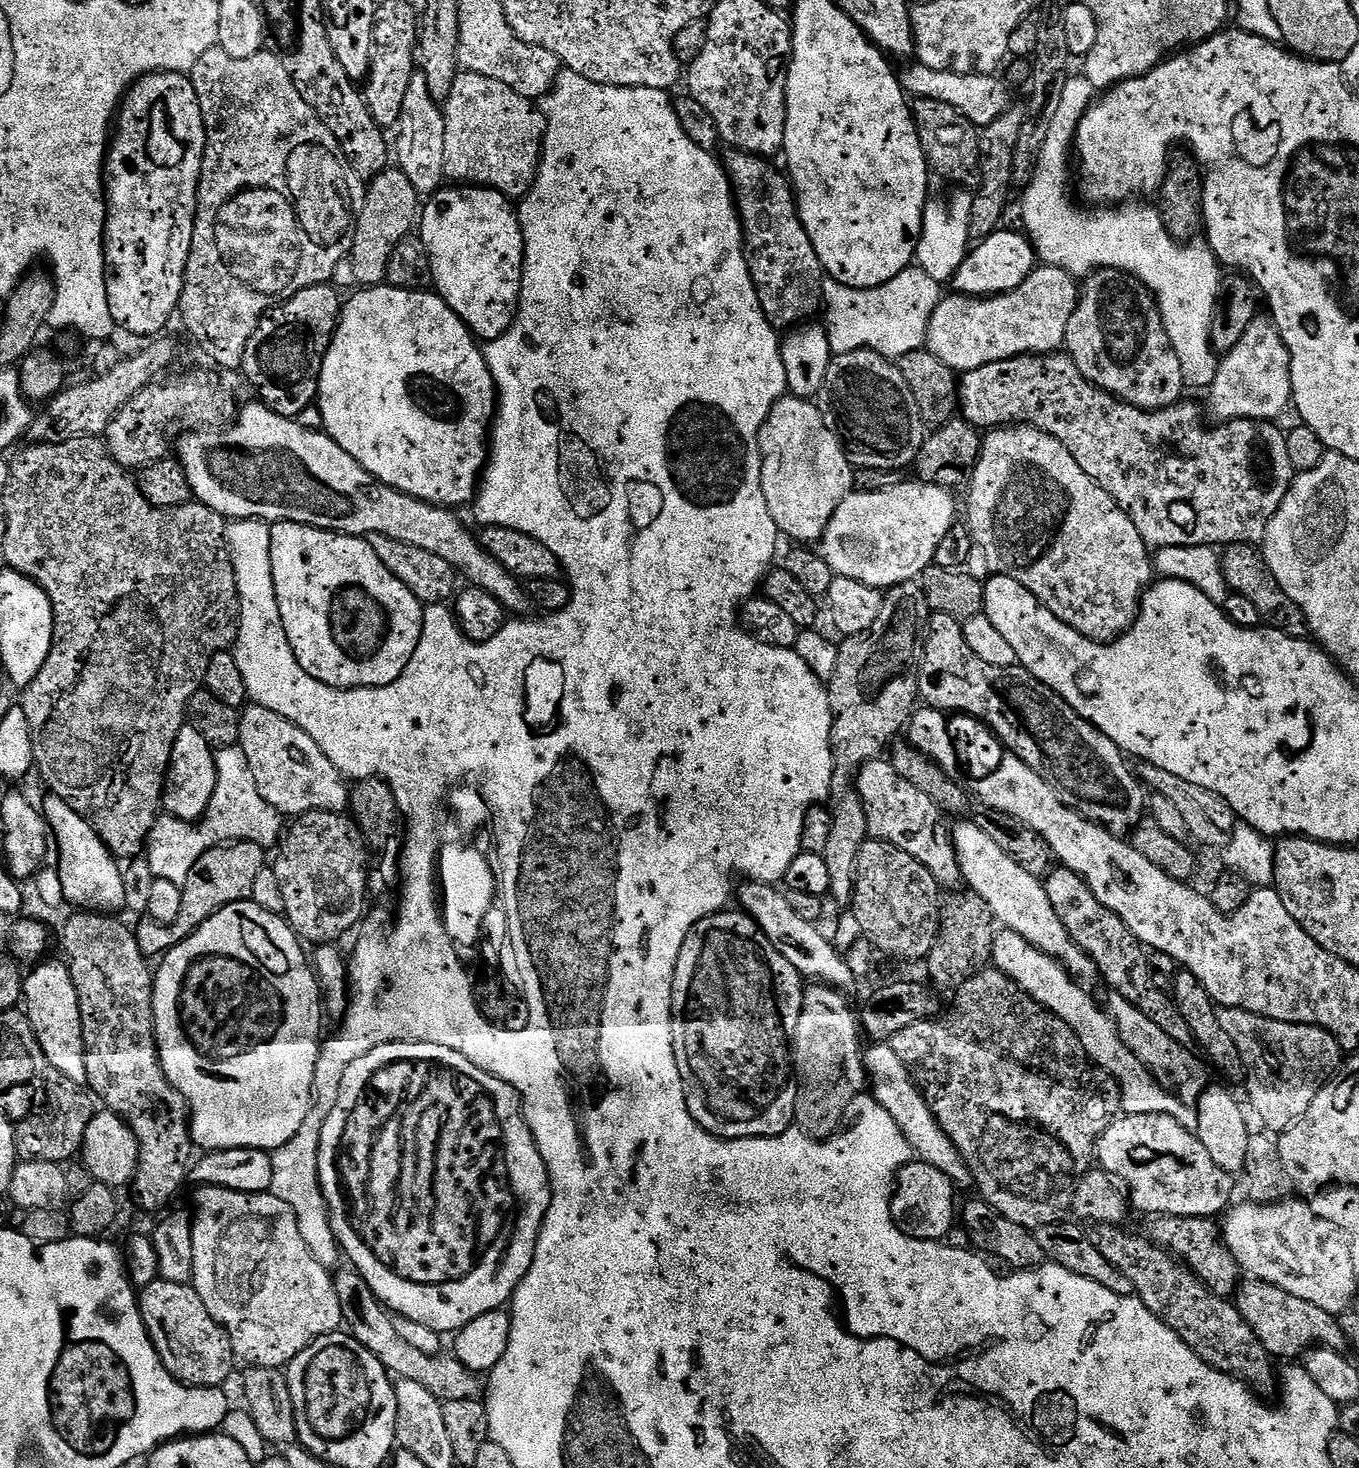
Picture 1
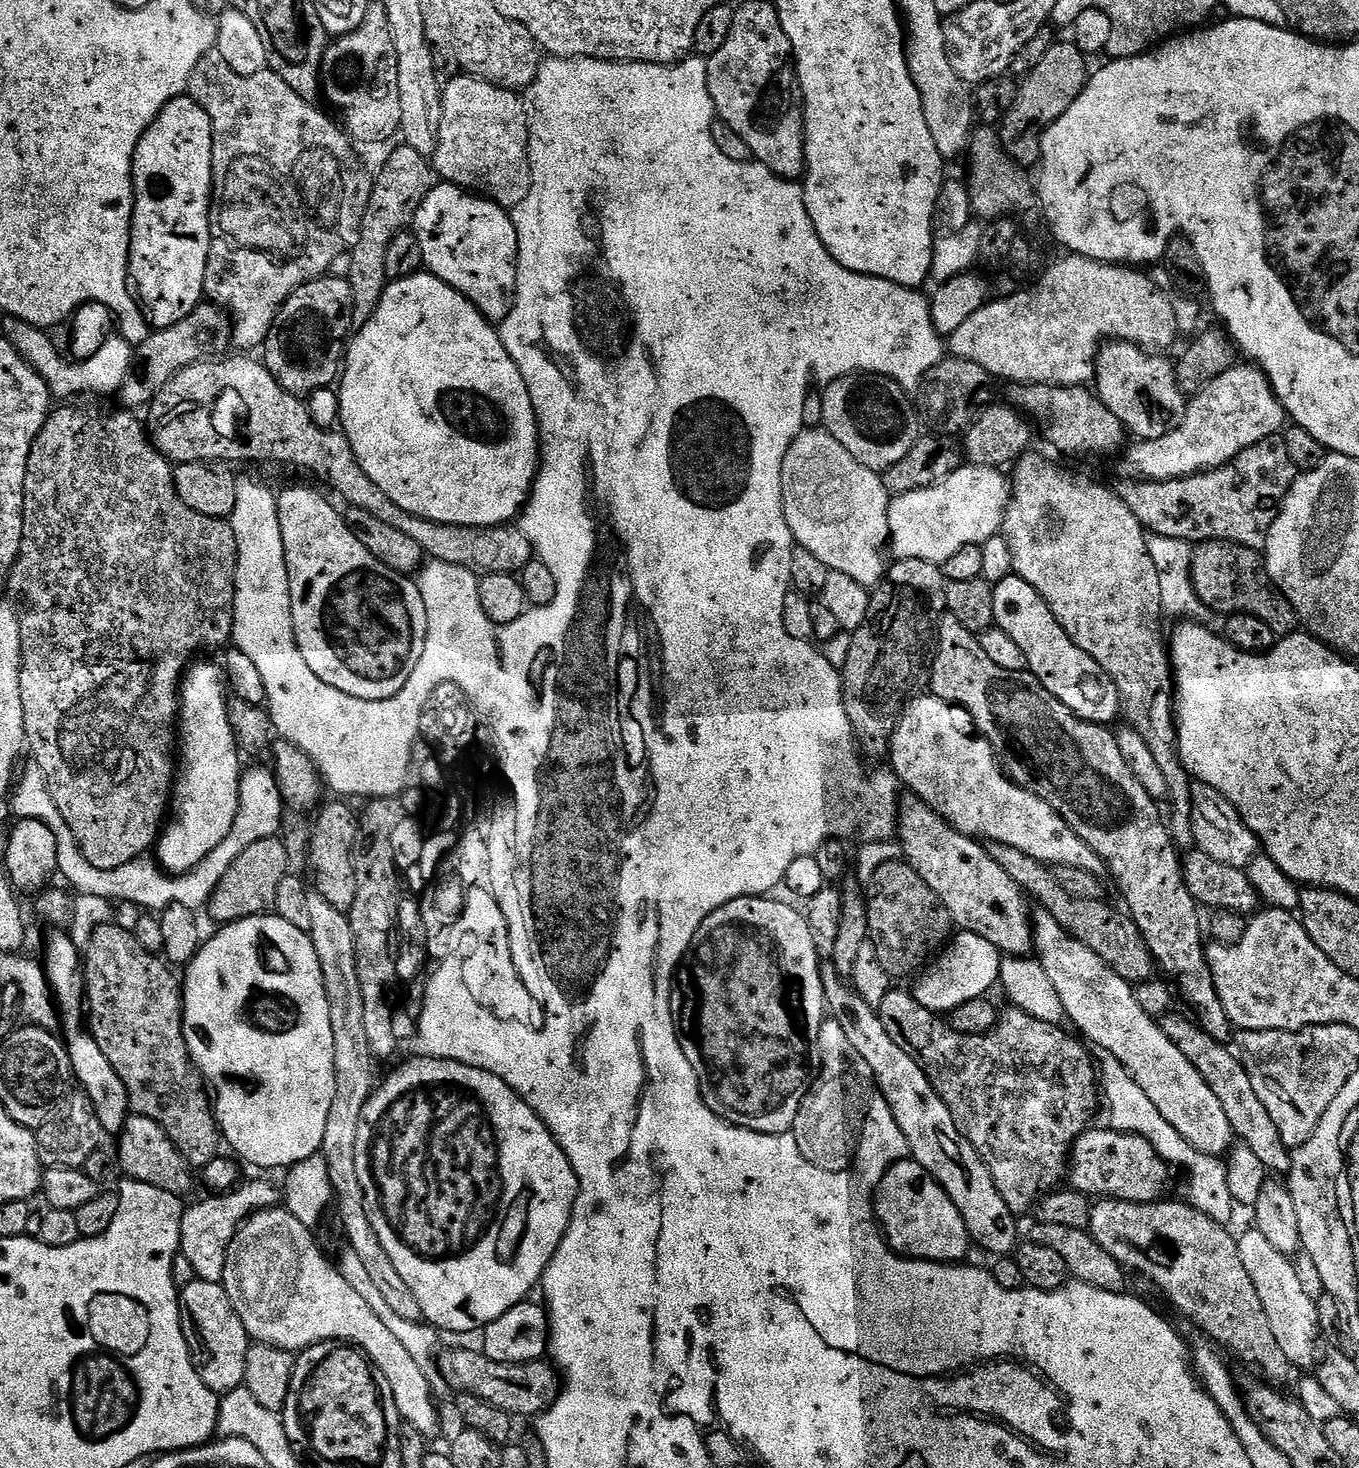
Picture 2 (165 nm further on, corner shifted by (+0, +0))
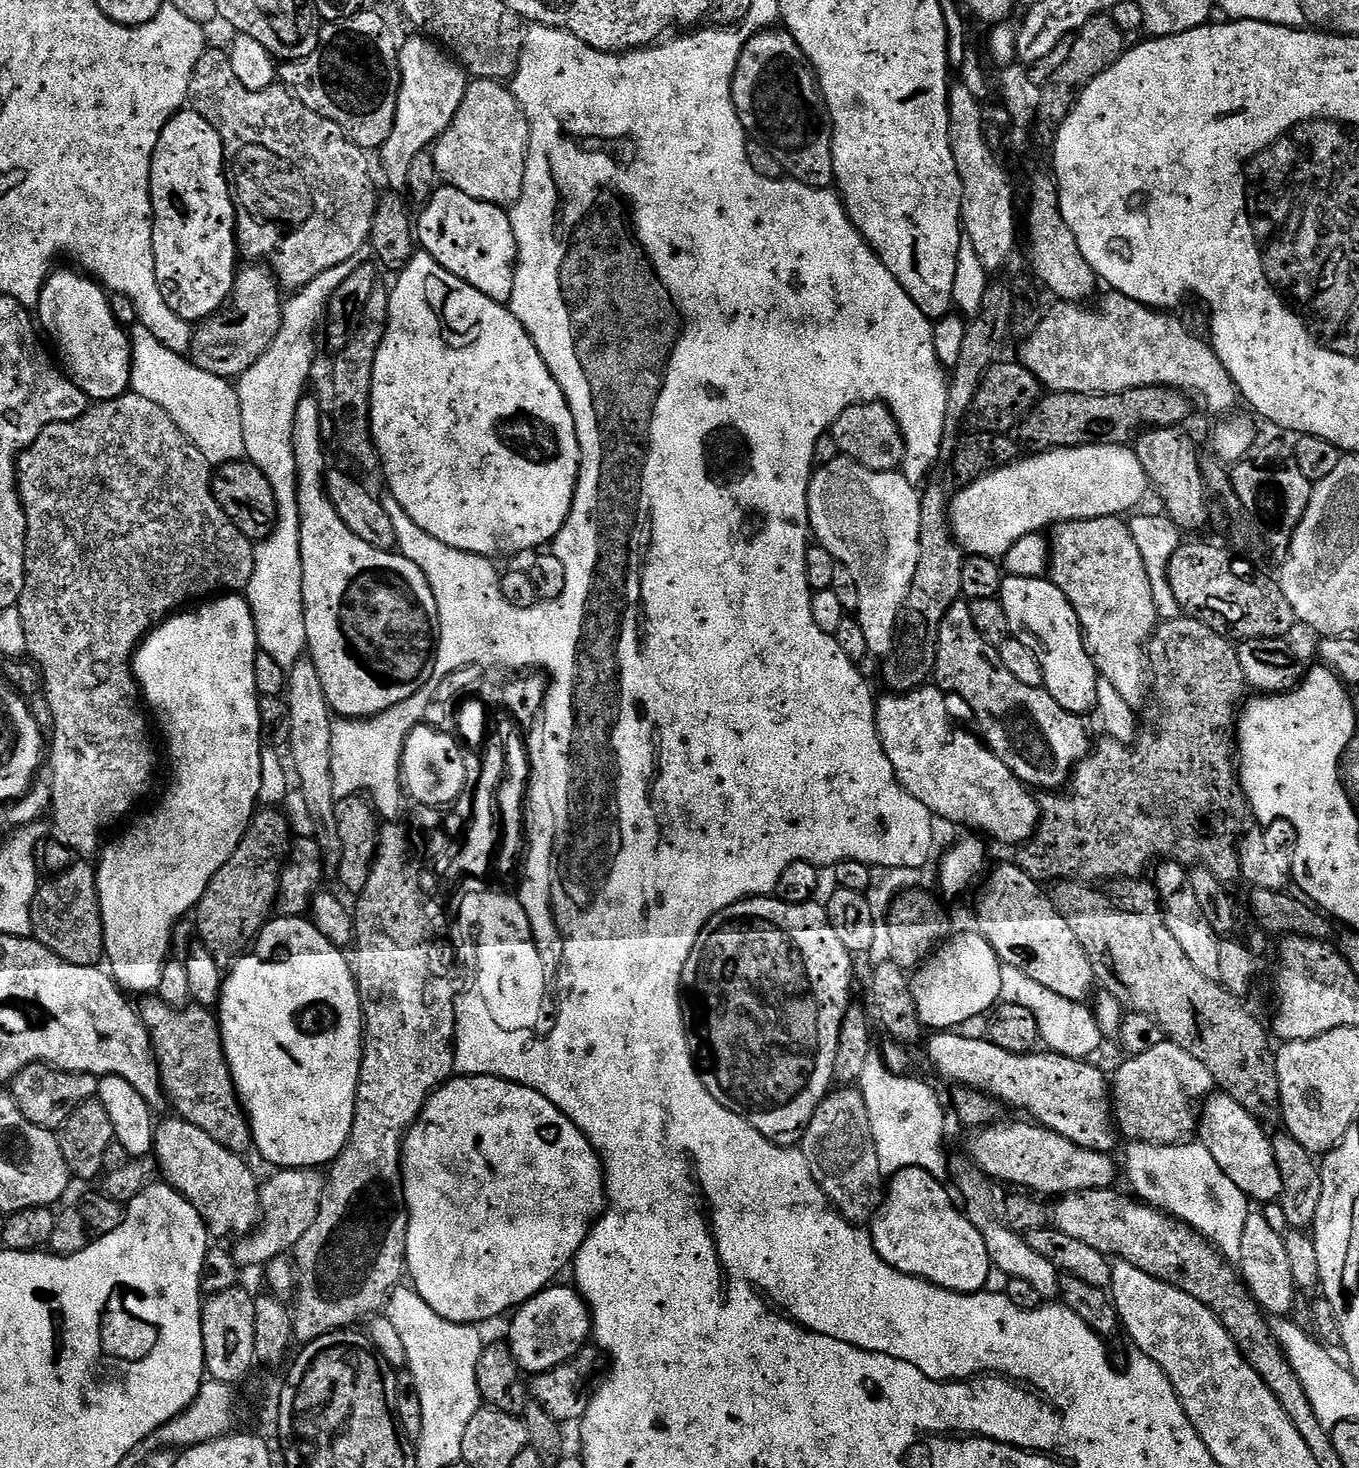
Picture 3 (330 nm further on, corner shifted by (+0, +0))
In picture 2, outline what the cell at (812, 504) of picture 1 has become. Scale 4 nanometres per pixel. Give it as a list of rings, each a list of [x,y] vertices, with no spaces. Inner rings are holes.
[[[812,426],[800,433],[784,459],[782,488],[793,541],[826,562],[829,572],[850,574],[863,588],[875,589],[886,575],[884,552],[890,544],[890,493],[883,475],[862,466],[826,430]]]

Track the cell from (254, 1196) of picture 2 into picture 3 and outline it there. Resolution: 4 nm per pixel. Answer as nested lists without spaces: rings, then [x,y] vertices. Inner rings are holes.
[[[281,1168],[273,1173],[268,1181],[260,1184],[260,1211],[262,1224],[264,1220],[264,1232],[253,1231],[252,1240],[234,1248],[235,1259],[241,1265],[267,1261],[275,1253],[272,1252],[275,1248],[295,1249],[302,1234],[312,1225],[316,1209],[320,1206],[322,1184],[320,1188],[319,1182],[312,1177],[315,1175],[298,1168]]]

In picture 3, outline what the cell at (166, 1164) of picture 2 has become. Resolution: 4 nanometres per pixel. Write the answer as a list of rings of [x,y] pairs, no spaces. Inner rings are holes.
[[[179,1118],[171,1119],[160,1120],[152,1137],[154,1160],[159,1171],[164,1171],[163,1179],[198,1210],[213,1237],[228,1236],[231,1232],[247,1233],[261,1215],[260,1184],[251,1166],[244,1161],[247,1159],[214,1142],[206,1130],[198,1130],[198,1126]]]

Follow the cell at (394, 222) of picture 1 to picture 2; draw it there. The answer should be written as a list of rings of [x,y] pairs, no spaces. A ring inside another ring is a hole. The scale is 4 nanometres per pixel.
[[[401,143],[399,147],[389,154],[384,169],[378,174],[375,173],[372,197],[362,218],[360,237],[350,253],[352,261],[348,264],[346,279],[350,282],[350,290],[354,294],[352,323],[356,326],[364,324],[372,317],[390,283],[386,274],[386,250],[390,250],[390,242],[415,221],[426,194],[430,194],[430,190],[438,183],[433,161],[429,157],[418,154],[418,150],[406,143]]]

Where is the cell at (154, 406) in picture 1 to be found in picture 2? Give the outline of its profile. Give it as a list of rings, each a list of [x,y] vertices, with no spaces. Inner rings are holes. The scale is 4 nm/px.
[[[248,354],[229,355],[229,360],[221,359],[219,362],[201,362],[184,368],[168,383],[161,392],[156,393],[152,397],[150,407],[147,409],[146,427],[148,435],[159,452],[162,453],[168,460],[172,461],[173,465],[189,464],[190,462],[198,462],[199,460],[206,460],[209,462],[237,462],[236,460],[273,460],[276,464],[293,464],[296,468],[305,468],[308,472],[313,472],[320,480],[325,480],[330,487],[336,492],[341,492],[344,495],[344,504],[349,508],[358,508],[366,510],[368,514],[374,514],[374,518],[378,518],[381,522],[386,522],[386,526],[394,526],[394,530],[402,530],[402,534],[406,534],[409,538],[414,538],[414,542],[418,542],[418,546],[422,546],[425,557],[438,560],[440,562],[448,562],[455,566],[462,566],[463,569],[472,571],[477,577],[489,576],[490,574],[518,574],[524,567],[528,565],[534,558],[534,545],[530,542],[530,538],[526,538],[526,534],[522,534],[522,530],[518,526],[513,526],[511,523],[499,524],[498,526],[490,526],[489,528],[479,528],[478,526],[454,526],[446,522],[430,522],[426,518],[418,518],[414,514],[410,514],[406,510],[402,510],[402,506],[398,506],[398,502],[390,499],[374,483],[371,478],[366,475],[366,470],[362,470],[362,462],[358,462],[358,458],[354,454],[354,450],[350,446],[350,442],[344,436],[343,431],[335,430],[331,432],[328,428],[323,428],[322,425],[316,424],[316,420],[312,417],[312,412],[307,408],[305,401],[299,396],[295,396],[293,392],[287,392],[277,380],[272,377],[270,370],[259,359],[251,360],[252,356]]]

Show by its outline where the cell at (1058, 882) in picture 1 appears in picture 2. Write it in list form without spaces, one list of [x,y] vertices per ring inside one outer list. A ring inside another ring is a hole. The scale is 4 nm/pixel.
[[[1169,1014],[1163,1017],[1163,1030],[1176,1043],[1178,1050],[1186,1054],[1186,1058],[1195,1066],[1198,1074],[1206,1078],[1206,1086],[1214,1090],[1218,1102],[1222,1102],[1222,1110],[1225,1111],[1226,1118],[1230,1118],[1233,1137],[1250,1150],[1254,1150],[1269,1173],[1291,1172],[1292,1152],[1286,1146],[1286,1142],[1282,1142],[1282,1134],[1278,1134],[1278,1126],[1274,1126],[1266,1106],[1262,1106],[1262,1098],[1258,1098],[1254,1090],[1254,1082],[1250,1082],[1250,1074],[1246,1070],[1243,1059],[1233,1049],[1232,1053],[1225,1041],[1215,1040],[1195,1019],[1187,1020],[1184,1016],[1176,1015]]]

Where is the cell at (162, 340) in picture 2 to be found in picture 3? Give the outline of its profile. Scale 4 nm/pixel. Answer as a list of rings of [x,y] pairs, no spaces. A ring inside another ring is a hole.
[[[252,262],[247,266],[249,268],[241,267],[237,271],[231,299],[220,311],[201,319],[192,333],[191,359],[199,368],[215,376],[239,378],[243,372],[250,370],[250,366],[254,366],[254,362],[268,349],[270,342],[274,342],[282,326],[284,300],[280,296],[280,281],[259,263]]]

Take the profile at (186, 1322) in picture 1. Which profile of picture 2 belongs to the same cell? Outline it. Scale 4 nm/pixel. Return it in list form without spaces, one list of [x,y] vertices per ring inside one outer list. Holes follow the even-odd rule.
[[[195,1278],[180,1292],[180,1322],[187,1328],[192,1361],[206,1386],[217,1394],[241,1387],[246,1374],[246,1354],[250,1337],[242,1318],[230,1302],[223,1283],[215,1284]]]

